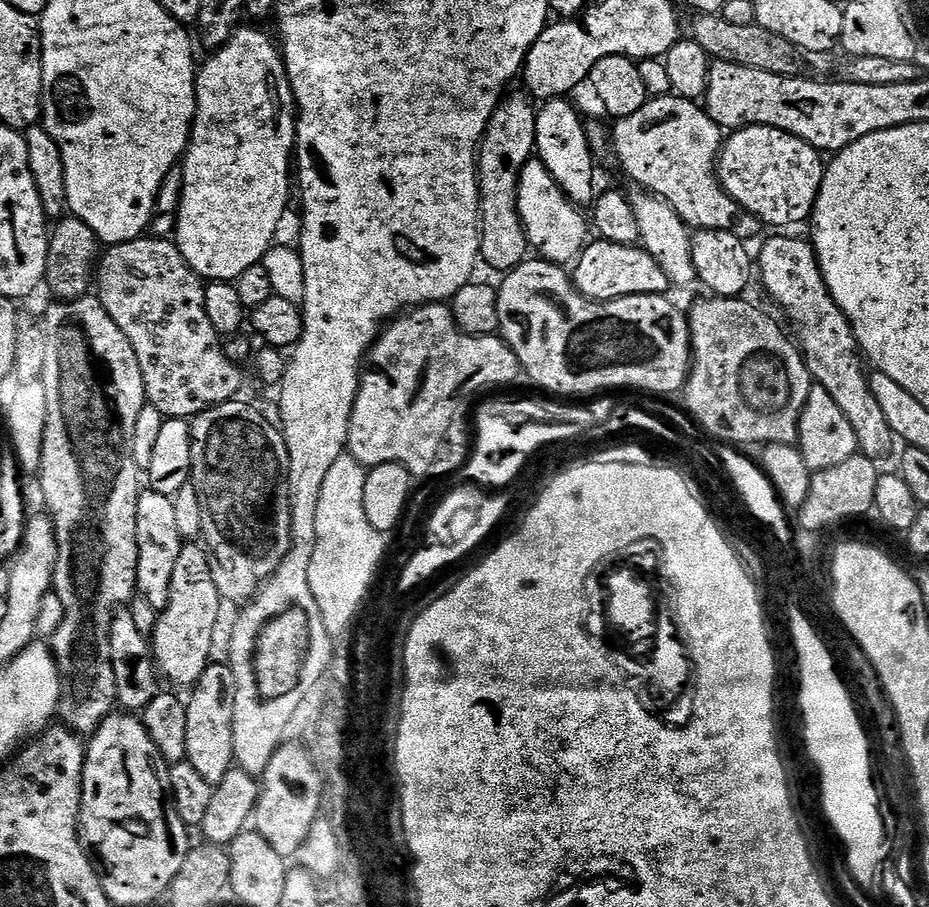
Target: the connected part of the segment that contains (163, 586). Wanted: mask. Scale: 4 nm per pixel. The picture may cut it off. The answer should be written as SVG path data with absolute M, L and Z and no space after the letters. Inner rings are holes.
M151 490L139 493L137 502L138 566L136 586L139 595L150 607L163 610L171 594L171 575L185 541L178 530L178 514L174 514L173 497Z

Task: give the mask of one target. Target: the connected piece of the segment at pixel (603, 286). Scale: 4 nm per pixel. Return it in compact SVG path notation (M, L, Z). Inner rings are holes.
M596 238L575 261L570 275L576 291L587 300L617 300L623 296L662 296L670 288L668 269L635 243L625 244Z

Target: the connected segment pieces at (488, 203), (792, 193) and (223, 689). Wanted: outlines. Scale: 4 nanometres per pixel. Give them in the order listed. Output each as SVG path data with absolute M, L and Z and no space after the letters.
M509 95L501 100L494 110L484 139L478 145L478 183L480 185L480 254L483 263L497 268L500 274L507 274L523 264L530 249L524 228L520 225L520 215L516 209L516 191L522 170L528 160L533 159L536 151L536 113L537 105L527 95Z
M751 124L749 128L737 128L732 136L723 141L718 153L718 175L724 190L730 198L754 213L761 225L772 227L772 230L788 230L791 224L800 224L809 219L816 211L816 199L824 181L826 160L814 146L810 146L802 138L791 136L770 126Z
M217 662L210 663L205 672L201 674L200 680L197 681L197 683L191 689L190 693L192 693L192 697L187 697L186 700L188 705L188 709L186 710L186 760L187 763L194 766L194 770L198 770L198 774L202 774L202 778L206 778L206 782L210 782L213 784L213 786L215 786L219 784L222 777L228 772L231 772L234 767L234 761L232 759L232 723L234 722L234 702L232 700L236 696L236 684L235 676L232 673L231 667L224 662L223 664L217 664Z

